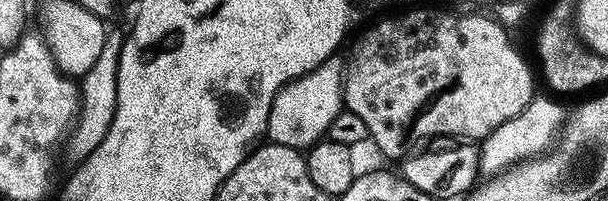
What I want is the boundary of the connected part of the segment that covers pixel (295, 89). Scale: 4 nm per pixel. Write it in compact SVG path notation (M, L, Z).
M335 56L324 60L324 64L320 64L312 72L294 78L287 86L280 88L266 125L266 134L271 143L309 148L327 137L332 120L336 120L338 113L344 108L344 62L340 59L341 57Z

